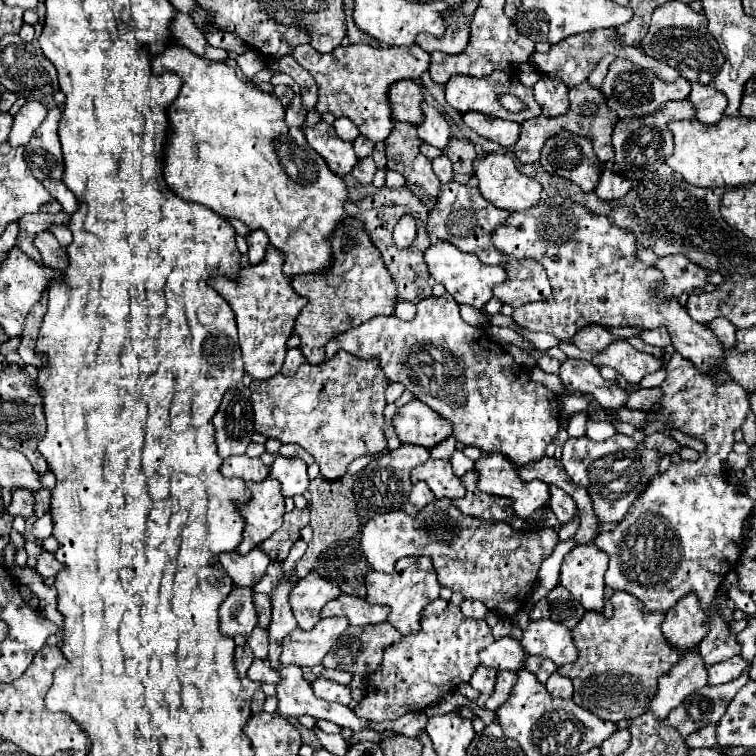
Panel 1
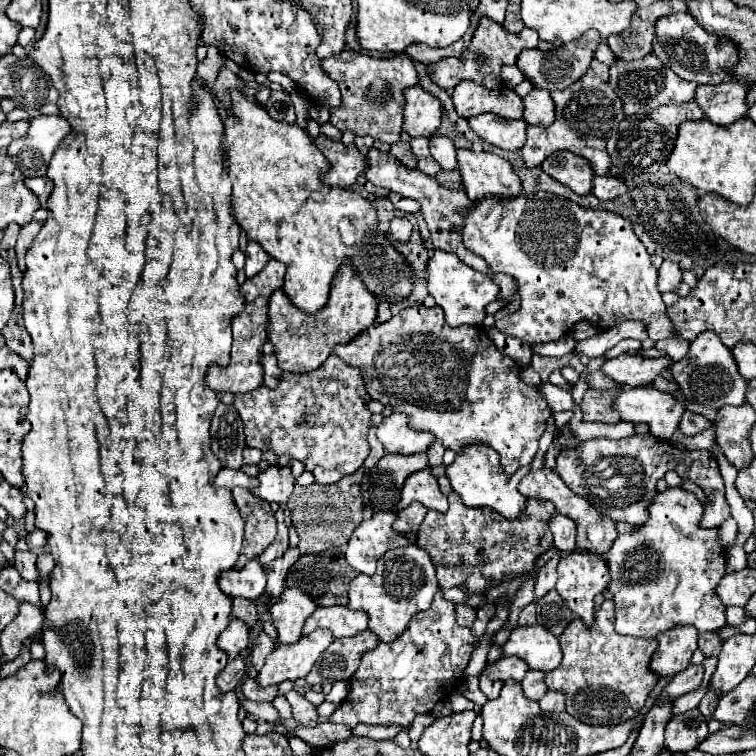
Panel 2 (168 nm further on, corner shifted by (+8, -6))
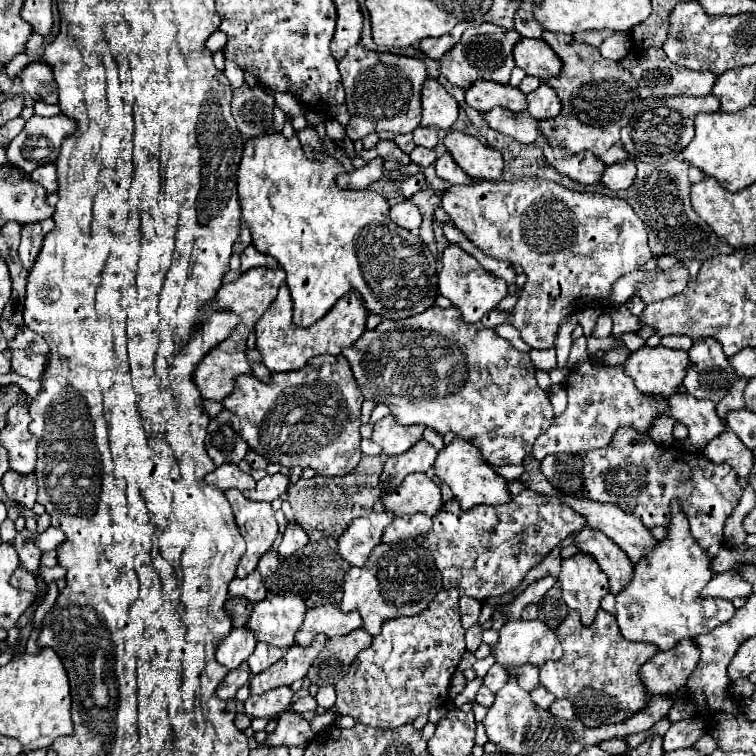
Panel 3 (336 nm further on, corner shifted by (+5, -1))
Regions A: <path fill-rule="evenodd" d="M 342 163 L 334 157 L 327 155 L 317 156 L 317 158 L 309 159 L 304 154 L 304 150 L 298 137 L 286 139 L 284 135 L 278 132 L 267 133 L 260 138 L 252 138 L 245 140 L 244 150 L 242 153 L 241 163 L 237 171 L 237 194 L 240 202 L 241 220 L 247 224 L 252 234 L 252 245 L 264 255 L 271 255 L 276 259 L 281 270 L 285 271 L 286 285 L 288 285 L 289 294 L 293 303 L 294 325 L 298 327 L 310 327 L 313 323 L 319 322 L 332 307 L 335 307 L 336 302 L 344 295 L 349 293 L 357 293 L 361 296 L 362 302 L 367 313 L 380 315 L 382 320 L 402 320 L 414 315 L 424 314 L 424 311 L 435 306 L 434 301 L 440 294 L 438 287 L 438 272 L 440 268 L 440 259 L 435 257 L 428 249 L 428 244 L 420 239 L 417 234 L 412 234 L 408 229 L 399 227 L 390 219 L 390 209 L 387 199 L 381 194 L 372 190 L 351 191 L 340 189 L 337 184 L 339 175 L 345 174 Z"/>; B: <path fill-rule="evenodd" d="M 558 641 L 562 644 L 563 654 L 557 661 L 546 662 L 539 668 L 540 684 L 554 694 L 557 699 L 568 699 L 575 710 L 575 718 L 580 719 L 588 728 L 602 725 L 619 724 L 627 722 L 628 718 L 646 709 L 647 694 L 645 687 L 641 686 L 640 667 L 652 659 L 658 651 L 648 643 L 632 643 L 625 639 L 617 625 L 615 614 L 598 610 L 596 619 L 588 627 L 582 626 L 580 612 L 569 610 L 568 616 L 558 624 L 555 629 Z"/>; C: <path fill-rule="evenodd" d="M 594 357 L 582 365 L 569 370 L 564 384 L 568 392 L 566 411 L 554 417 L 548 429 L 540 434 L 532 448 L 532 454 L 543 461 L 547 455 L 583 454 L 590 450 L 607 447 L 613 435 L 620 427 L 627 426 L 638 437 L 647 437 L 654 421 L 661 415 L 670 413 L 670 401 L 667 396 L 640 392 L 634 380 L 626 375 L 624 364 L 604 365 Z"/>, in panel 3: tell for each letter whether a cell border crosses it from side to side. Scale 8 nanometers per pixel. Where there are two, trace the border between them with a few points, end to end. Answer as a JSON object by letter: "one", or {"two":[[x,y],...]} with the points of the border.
{"A":"one","B":"one","C":"one"}

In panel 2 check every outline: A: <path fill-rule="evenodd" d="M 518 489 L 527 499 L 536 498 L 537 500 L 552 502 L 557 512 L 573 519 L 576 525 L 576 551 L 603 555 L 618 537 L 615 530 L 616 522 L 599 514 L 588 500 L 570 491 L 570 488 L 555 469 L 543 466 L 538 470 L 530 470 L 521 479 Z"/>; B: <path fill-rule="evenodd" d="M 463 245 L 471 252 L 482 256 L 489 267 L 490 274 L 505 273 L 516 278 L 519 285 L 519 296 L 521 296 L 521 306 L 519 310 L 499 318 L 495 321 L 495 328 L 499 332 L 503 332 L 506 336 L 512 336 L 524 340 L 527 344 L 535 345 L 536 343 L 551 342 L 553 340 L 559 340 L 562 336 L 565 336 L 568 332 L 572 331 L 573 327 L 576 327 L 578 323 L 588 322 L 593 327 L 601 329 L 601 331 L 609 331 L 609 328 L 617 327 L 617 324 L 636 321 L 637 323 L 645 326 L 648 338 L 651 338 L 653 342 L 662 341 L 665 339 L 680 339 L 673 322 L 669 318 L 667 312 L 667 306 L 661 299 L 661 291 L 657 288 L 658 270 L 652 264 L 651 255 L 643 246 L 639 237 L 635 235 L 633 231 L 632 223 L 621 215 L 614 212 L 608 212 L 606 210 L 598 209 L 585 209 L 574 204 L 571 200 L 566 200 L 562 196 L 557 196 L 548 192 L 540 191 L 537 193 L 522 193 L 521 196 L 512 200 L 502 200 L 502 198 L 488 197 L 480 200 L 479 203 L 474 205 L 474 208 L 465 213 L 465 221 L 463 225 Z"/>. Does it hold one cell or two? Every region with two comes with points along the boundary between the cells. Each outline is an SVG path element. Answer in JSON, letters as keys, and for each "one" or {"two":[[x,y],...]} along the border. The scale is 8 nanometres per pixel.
{"A":"one","B":"one"}

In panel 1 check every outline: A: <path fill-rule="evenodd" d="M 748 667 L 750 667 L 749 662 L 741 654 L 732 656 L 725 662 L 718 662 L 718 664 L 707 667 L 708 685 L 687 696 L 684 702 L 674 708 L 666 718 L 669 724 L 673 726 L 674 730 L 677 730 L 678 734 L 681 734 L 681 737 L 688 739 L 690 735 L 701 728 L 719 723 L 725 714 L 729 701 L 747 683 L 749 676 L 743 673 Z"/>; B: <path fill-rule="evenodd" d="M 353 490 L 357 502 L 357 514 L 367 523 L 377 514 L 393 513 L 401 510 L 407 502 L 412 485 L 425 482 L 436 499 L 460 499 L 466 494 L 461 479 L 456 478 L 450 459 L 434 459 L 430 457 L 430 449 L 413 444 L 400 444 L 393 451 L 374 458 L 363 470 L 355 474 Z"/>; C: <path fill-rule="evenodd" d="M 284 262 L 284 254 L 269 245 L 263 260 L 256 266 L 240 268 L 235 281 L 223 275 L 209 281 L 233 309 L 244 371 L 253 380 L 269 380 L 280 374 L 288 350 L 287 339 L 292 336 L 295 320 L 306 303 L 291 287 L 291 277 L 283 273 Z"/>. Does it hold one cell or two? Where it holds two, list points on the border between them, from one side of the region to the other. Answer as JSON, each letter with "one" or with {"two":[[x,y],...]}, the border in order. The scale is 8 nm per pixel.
{"A":{"two":[[743,674],[727,683],[708,685]]},"B":{"two":[[429,456],[409,474],[412,484]]},"C":"one"}

